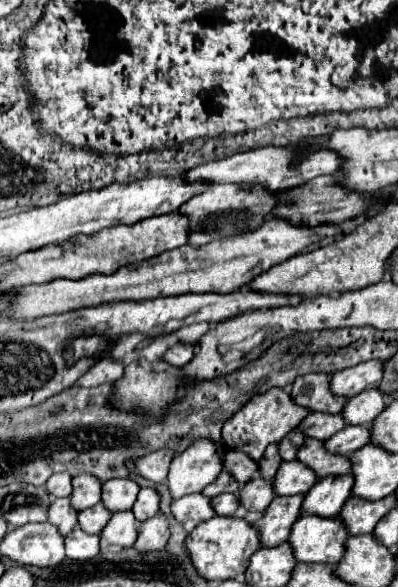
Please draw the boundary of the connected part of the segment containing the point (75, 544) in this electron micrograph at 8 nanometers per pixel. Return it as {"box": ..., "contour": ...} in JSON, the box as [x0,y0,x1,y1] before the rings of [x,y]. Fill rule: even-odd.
{"box":[66,528,100,560],"contour":[[[74,528],[66,536],[66,556],[72,560],[90,560],[100,552],[100,536],[90,536],[80,528]]]}

